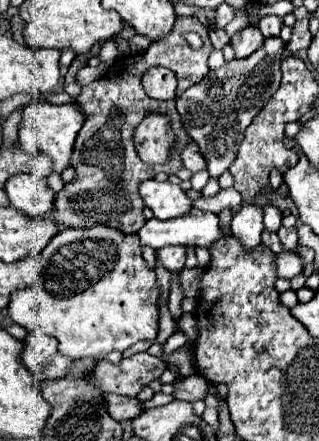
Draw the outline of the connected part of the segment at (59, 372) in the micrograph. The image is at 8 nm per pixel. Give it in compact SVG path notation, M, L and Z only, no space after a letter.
M29 333L23 351L25 367L39 379L63 379L73 367L73 359L57 351L57 339L45 333Z

